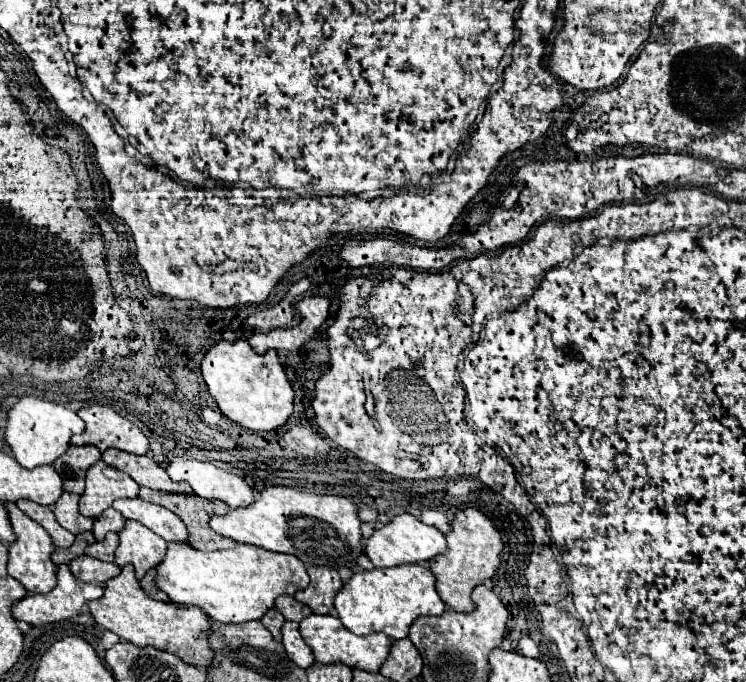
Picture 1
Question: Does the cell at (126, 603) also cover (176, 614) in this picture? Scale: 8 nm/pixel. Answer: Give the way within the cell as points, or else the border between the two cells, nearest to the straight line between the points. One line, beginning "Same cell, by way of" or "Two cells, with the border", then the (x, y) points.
Same cell, by way of (151, 606)

